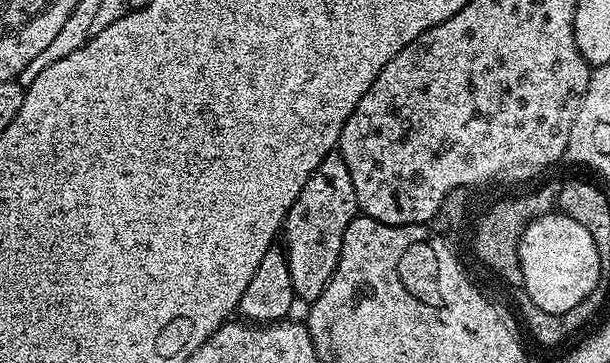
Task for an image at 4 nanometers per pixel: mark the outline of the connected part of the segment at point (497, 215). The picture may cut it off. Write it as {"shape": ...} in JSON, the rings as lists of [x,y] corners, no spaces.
{"shape":[[[570,177],[554,179],[542,187],[518,197],[508,197],[492,204],[479,219],[472,239],[472,247],[475,255],[483,262],[483,266],[491,271],[494,267],[502,269],[501,280],[504,282],[512,275],[523,277],[519,261],[519,239],[527,224],[536,216],[549,214],[557,208],[562,200],[562,187],[570,187]]]}

